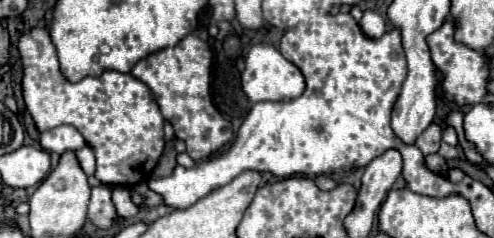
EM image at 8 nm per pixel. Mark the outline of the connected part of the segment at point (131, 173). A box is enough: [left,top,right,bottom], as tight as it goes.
[18,28,164,186]

